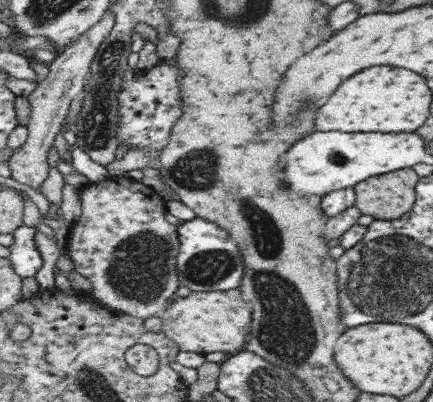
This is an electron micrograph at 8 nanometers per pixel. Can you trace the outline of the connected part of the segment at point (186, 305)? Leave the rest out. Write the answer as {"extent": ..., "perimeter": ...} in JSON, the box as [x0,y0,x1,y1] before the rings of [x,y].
{"extent":[161,289,253,355],"perimeter":[[[241,289],[229,291],[199,291],[191,292],[186,297],[176,297],[172,305],[161,315],[163,333],[173,339],[181,351],[193,351],[205,355],[206,353],[239,353],[248,345],[249,335],[253,329],[252,307],[244,296]]]}

